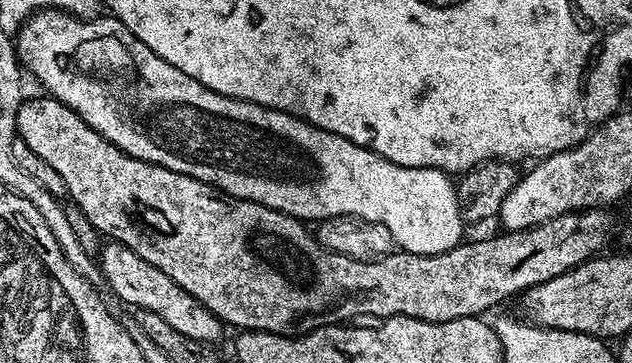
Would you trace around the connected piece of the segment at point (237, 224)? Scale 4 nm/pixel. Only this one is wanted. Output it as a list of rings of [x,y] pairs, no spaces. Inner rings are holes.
[[[53,97],[41,98],[27,98],[20,105],[20,109],[16,113],[17,138],[22,139],[24,145],[28,145],[28,149],[32,149],[32,153],[44,157],[44,161],[48,161],[48,165],[52,165],[52,169],[56,169],[56,173],[60,173],[60,177],[64,177],[66,195],[69,198],[74,198],[73,206],[82,211],[84,217],[88,217],[90,224],[98,230],[99,236],[115,243],[123,243],[128,249],[132,249],[132,253],[144,257],[144,261],[148,261],[148,265],[156,265],[156,269],[160,269],[160,273],[172,277],[172,281],[176,281],[176,285],[180,285],[180,289],[192,293],[192,297],[196,297],[196,301],[204,304],[217,319],[222,320],[223,324],[230,326],[231,323],[232,326],[238,327],[237,329],[242,331],[271,331],[274,335],[285,335],[291,330],[289,327],[297,319],[306,319],[309,315],[322,315],[325,311],[339,311],[342,315],[382,315],[378,317],[407,315],[413,319],[423,319],[429,323],[443,323],[453,319],[478,317],[486,313],[482,311],[492,310],[497,303],[502,303],[505,299],[512,298],[513,295],[514,298],[521,296],[523,291],[532,289],[532,285],[552,281],[552,277],[560,277],[564,272],[571,271],[574,267],[586,262],[587,259],[595,258],[605,248],[602,246],[609,241],[610,234],[613,231],[615,234],[616,231],[616,223],[614,227],[614,219],[609,215],[609,210],[601,207],[591,207],[589,211],[573,211],[523,231],[503,230],[502,235],[494,235],[491,239],[478,239],[475,243],[463,241],[457,247],[452,248],[451,251],[436,253],[435,255],[410,255],[407,251],[399,250],[397,253],[390,253],[373,261],[349,259],[343,255],[337,255],[334,251],[325,251],[318,243],[315,232],[311,228],[309,231],[306,228],[309,226],[303,220],[295,219],[292,215],[285,215],[284,212],[271,207],[260,205],[256,201],[248,201],[235,195],[226,195],[211,183],[193,179],[184,173],[176,173],[167,167],[161,167],[148,161],[140,161],[128,153],[124,153],[116,145],[112,145],[112,141],[108,141],[100,133],[96,133],[96,129],[92,129],[92,125],[88,125],[76,112],[68,109],[68,105],[64,105],[60,100]]]

